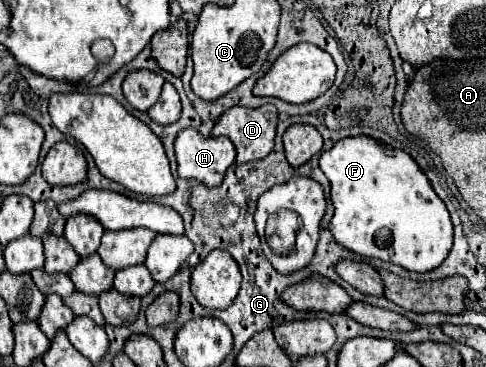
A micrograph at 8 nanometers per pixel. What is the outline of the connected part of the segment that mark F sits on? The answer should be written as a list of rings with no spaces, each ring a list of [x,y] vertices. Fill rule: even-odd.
[[[366,135],[346,137],[340,139],[330,151],[320,155],[320,169],[326,173],[332,185],[334,215],[328,227],[340,245],[362,257],[390,261],[418,273],[436,269],[448,257],[448,251],[452,249],[450,213],[444,201],[434,193],[424,171],[408,153]]]

